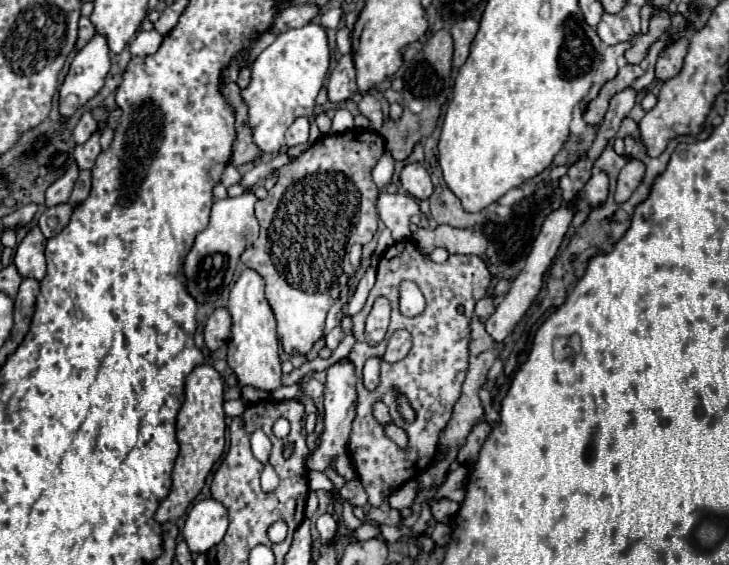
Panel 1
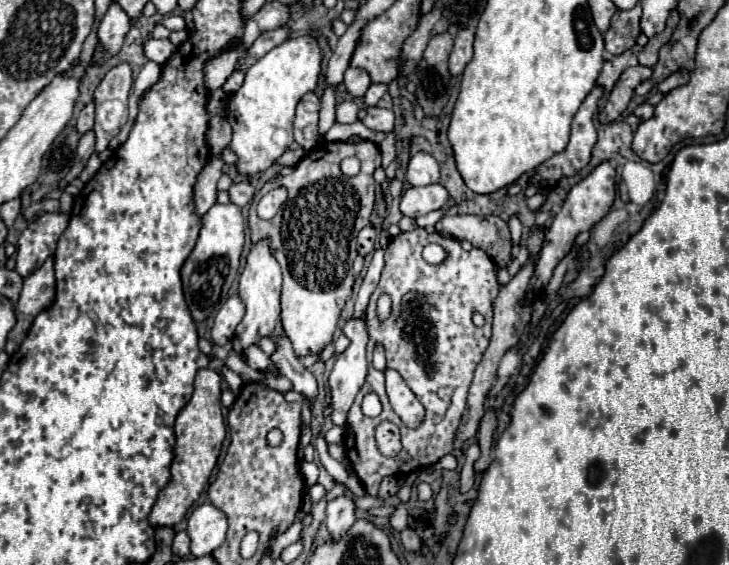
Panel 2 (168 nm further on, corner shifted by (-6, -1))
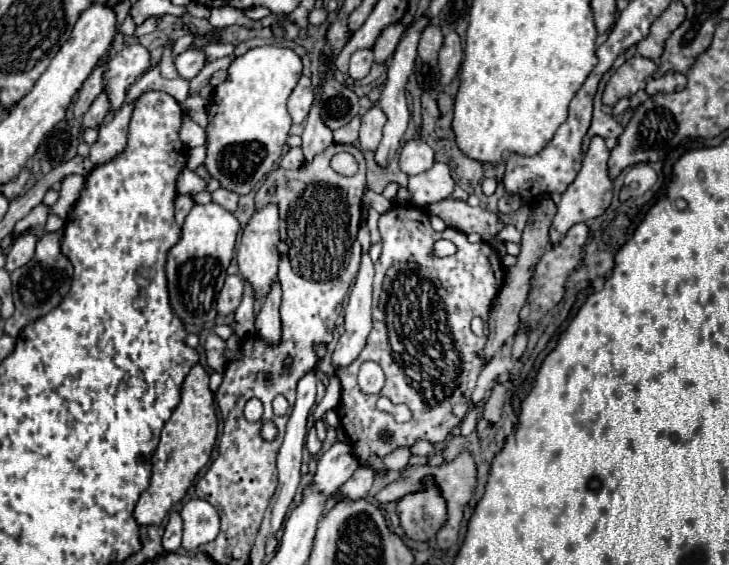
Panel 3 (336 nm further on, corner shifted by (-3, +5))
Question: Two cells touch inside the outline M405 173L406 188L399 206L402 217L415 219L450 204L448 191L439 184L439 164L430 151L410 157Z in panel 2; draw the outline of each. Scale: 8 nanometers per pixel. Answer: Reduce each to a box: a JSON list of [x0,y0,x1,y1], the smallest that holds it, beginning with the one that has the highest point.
[[405,150,441,187],[399,183,450,219]]

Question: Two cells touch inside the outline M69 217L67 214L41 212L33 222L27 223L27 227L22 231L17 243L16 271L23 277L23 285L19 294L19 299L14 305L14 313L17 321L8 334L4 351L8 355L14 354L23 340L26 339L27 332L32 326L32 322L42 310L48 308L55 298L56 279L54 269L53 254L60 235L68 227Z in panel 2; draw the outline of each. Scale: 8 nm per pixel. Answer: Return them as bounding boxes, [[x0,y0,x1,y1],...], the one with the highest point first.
[[16,212,69,278],[4,257,55,355]]

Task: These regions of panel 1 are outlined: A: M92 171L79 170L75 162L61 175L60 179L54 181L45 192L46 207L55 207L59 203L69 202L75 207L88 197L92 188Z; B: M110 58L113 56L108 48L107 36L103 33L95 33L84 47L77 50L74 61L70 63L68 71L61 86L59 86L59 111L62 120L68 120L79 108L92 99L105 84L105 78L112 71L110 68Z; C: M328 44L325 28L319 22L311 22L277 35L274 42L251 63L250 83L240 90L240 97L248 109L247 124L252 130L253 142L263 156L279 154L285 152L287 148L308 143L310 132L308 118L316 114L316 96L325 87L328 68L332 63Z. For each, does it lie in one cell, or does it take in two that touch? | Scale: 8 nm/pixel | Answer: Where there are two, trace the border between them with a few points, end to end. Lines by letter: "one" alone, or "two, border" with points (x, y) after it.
A: two, border (79, 170), (73, 186), (69, 201)
B: one
C: two, border (308, 117), (306, 115), (299, 115), (287, 127), (284, 134), (287, 147)

